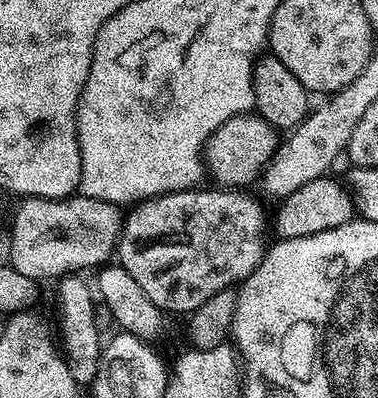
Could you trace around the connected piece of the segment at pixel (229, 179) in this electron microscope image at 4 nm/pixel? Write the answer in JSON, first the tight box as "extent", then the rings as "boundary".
{"extent":[203,114,279,190],"boundary":[[[256,114],[236,116],[219,130],[209,135],[209,141],[203,149],[203,168],[206,173],[213,175],[214,185],[225,190],[241,190],[253,179],[255,181],[262,175],[269,161],[277,152],[279,145],[278,129],[273,128],[267,121]]]}

